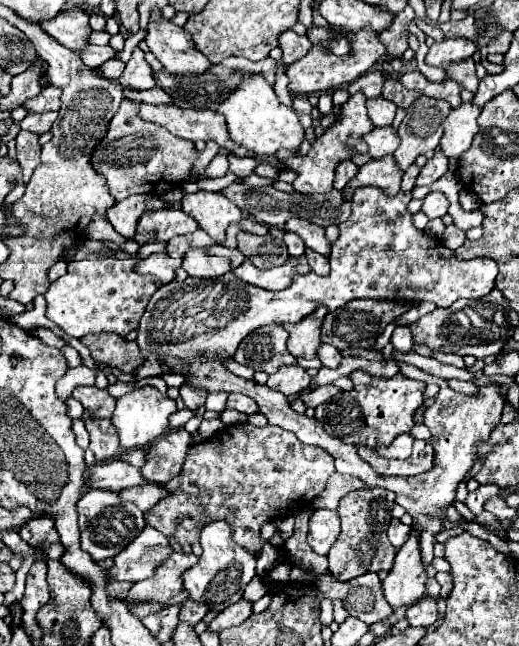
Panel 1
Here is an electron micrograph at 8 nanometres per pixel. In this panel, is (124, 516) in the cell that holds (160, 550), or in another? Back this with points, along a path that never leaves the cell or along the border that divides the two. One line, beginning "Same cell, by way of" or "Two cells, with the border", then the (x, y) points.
Two cells, with the border (113, 558), (122, 550), (125, 550), (126, 546), (140, 535), (140, 532), (144, 530), (147, 523)

